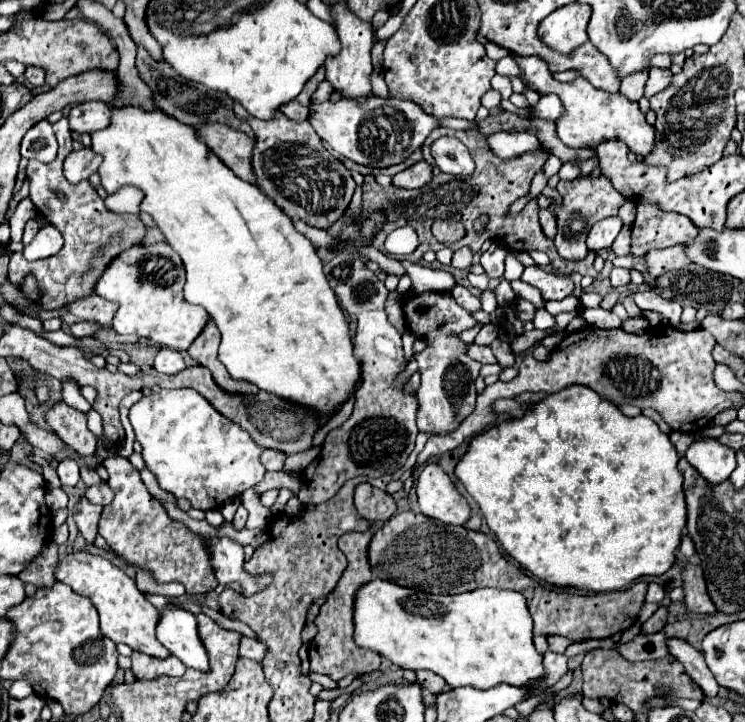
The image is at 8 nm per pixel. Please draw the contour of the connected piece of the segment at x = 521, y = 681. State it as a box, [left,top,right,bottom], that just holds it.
[354,580,544,690]

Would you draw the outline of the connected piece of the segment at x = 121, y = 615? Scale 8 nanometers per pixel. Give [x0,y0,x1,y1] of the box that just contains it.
[54,552,170,658]

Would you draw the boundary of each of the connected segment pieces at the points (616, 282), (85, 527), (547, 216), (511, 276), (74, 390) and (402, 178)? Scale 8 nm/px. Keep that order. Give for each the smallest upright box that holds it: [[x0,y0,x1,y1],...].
[[610,268,630,286],[74,498,102,542],[540,208,556,238],[504,254,524,282],[62,380,90,412],[392,160,432,188]]

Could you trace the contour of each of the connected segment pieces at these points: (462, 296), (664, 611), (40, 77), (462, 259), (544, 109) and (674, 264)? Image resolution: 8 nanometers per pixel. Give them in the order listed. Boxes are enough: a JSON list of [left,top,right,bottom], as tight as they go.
[[452,286,480,312],[642,606,668,634],[24,66,44,86],[452,248,472,268],[532,94,564,120],[644,244,690,278]]

